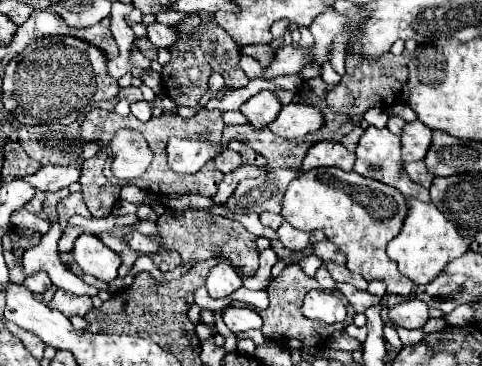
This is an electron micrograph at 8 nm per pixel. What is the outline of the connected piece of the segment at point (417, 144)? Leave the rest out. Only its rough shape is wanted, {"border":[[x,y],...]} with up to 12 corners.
{"border":[[421,121],[401,131],[403,161],[421,161],[431,145],[431,129]]}

